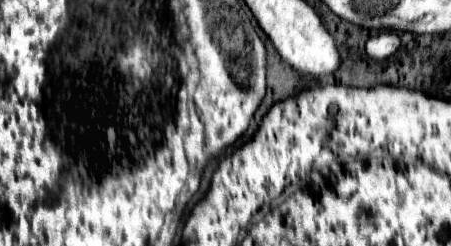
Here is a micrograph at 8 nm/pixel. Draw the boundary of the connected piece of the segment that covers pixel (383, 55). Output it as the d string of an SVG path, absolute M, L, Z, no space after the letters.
M393 31L379 33L367 41L367 55L373 59L387 59L399 49L399 35Z

